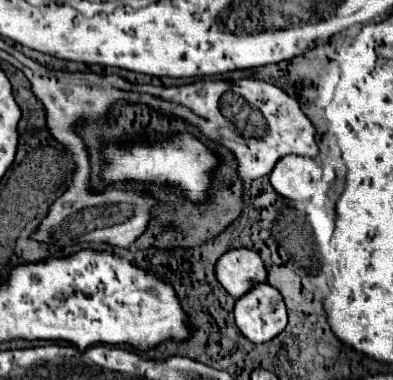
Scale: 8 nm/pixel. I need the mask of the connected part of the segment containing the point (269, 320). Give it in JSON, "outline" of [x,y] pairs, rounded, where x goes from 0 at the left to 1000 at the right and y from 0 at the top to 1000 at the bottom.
{"outline":[[[654,750],[598,797],[598,855],[639,903],[679,903],[730,855],[715,771],[679,750]]]}

